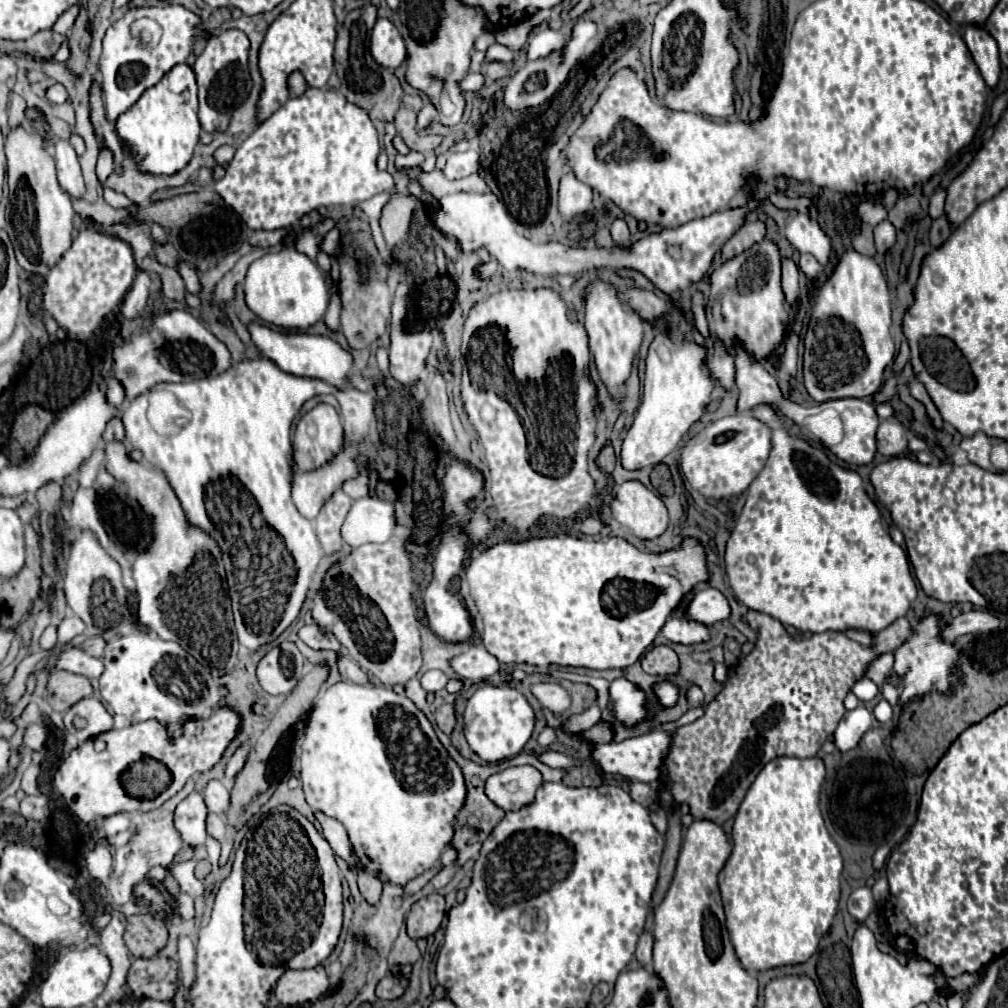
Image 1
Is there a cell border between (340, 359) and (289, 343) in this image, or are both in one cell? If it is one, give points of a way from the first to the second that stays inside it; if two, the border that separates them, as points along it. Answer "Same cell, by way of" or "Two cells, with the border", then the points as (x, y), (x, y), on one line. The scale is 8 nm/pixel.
Same cell, by way of (315, 346)

